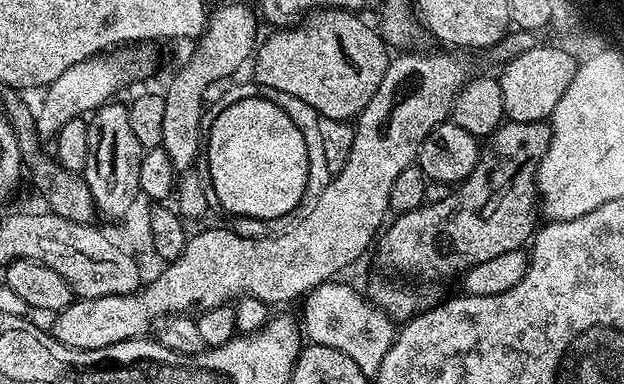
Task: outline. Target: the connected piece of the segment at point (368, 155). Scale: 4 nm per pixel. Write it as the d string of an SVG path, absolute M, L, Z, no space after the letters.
M457 50L441 51L445 52L413 52L410 56L394 55L392 59L390 59L387 74L383 74L383 82L379 82L379 90L375 90L371 102L367 102L367 106L361 111L361 115L356 117L354 141L351 142L350 156L347 158L346 165L330 179L327 190L323 190L323 194L319 194L317 204L309 211L307 218L295 221L285 233L259 238L258 240L255 238L240 237L239 234L234 232L234 229L229 226L227 226L227 228L205 228L202 232L195 233L194 236L192 233L185 241L183 254L179 254L179 258L168 261L168 263L162 267L165 269L163 269L150 284L148 281L144 286L138 288L136 292L123 294L122 296L100 296L94 300L86 300L84 298L74 299L72 304L68 304L64 310L56 313L56 315L52 317L53 328L51 327L51 334L59 343L68 348L74 348L75 350L103 350L103 346L111 346L115 342L135 340L144 337L146 333L148 333L145 331L147 331L148 328L150 331L163 316L193 314L196 312L203 313L220 304L229 304L243 296L257 296L265 304L276 306L276 304L285 304L288 300L295 299L296 296L297 299L304 297L305 293L310 292L312 288L317 288L321 284L332 281L334 277L336 277L333 276L336 272L341 272L348 264L355 263L368 248L370 251L371 245L378 239L379 233L386 223L385 216L387 217L387 213L389 212L389 195L391 194L391 186L395 182L395 177L397 177L402 170L407 170L407 166L411 166L418 159L421 151L421 143L425 141L427 134L431 130L435 130L435 126L444 124L450 119L453 103L456 102L462 86L474 75L475 69L473 69L473 64L465 57L468 55L462 54Z

